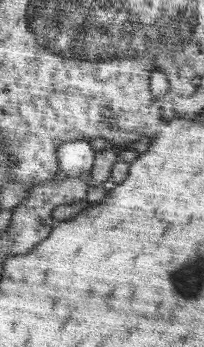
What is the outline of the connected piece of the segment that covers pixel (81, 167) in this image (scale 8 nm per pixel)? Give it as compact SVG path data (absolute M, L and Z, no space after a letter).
M86 139L61 144L57 156L62 173L72 177L72 174L88 174L94 162L94 150Z

